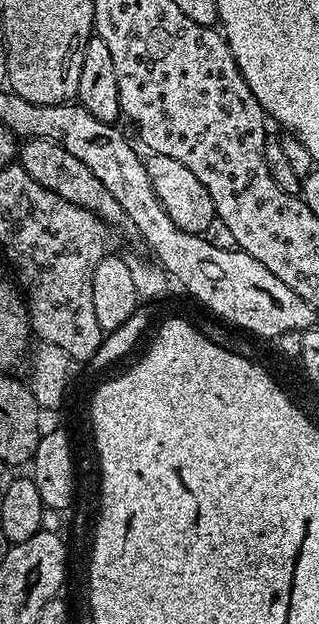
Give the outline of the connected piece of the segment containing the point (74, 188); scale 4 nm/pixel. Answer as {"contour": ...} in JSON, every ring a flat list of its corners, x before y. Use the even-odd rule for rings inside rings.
{"contour":[[40,137,26,138,19,147,19,166,28,175,35,177,39,185,51,189,51,193,75,205,86,207,88,211,98,215,105,224,114,225,113,223,124,224,126,222,123,205,119,205,119,201,111,197,107,185,103,185,103,181,99,181,99,177,95,177,95,173,91,173,91,169,87,169,87,165,83,165,79,157,67,153,67,149,58,140]]}

